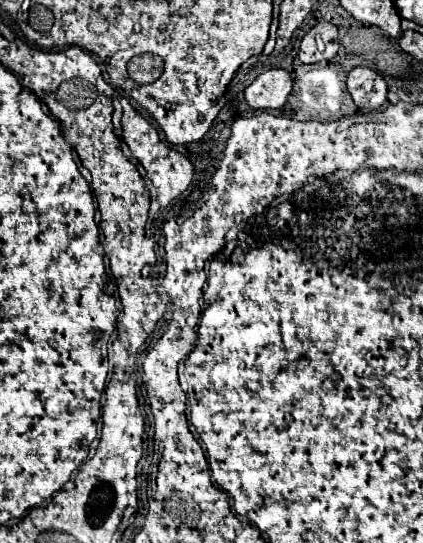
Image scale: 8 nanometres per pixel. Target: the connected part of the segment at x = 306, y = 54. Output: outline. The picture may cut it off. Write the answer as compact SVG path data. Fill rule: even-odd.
M331 22L315 24L301 40L299 60L305 64L315 64L321 60L331 60L339 50L337 28Z

